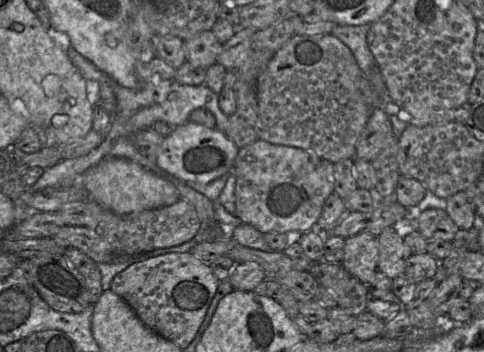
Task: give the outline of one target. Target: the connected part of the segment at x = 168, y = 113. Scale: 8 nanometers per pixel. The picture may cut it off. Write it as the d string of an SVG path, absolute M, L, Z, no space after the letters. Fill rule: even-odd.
M72 46L67 49L66 54L85 80L97 81L99 84L101 82L106 83L113 88L116 97L115 113L110 114L110 126L107 128L105 137L99 146L83 156L66 159L45 168L40 178L33 185L27 187L26 191L36 192L46 187L69 185L75 178L80 178L87 169L108 157L129 159L144 169L155 171L160 177L164 177L164 170L159 168L155 164L155 161L139 152L133 145L132 135L140 130L150 128L157 121L164 121L172 126L183 124L188 121L190 113L197 108L209 110L215 117L216 128L225 134L227 132L228 117L219 107L218 94L213 92L204 83L200 85L186 85L178 83L175 80L164 79L150 69L148 62L142 62L142 60L138 59L135 70L141 83L141 88L138 90L130 89L120 85L107 73L98 69Z

